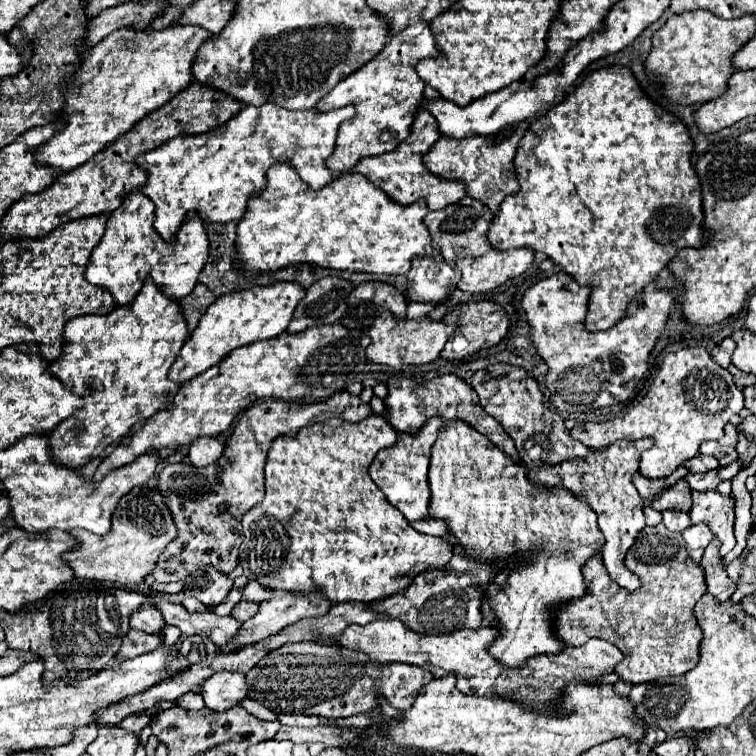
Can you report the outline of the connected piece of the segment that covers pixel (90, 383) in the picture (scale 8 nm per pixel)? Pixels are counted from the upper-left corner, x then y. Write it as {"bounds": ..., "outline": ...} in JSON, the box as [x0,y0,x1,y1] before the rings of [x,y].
{"bounds":[45,277,189,469],"outline":[[[147,277],[143,289],[139,291],[139,295],[131,305],[115,307],[105,317],[87,315],[87,317],[75,317],[67,321],[63,331],[61,355],[49,365],[49,369],[53,377],[57,377],[61,383],[71,385],[71,389],[79,393],[81,409],[75,411],[65,421],[61,421],[53,431],[45,435],[49,439],[51,459],[67,469],[79,469],[87,461],[99,457],[99,453],[107,445],[123,437],[133,425],[137,425],[143,419],[149,419],[159,409],[165,409],[171,403],[171,397],[175,397],[175,393],[179,391],[179,385],[169,381],[167,373],[175,357],[179,355],[187,333],[189,331],[181,315],[179,303],[167,299],[151,281],[151,277]]]}

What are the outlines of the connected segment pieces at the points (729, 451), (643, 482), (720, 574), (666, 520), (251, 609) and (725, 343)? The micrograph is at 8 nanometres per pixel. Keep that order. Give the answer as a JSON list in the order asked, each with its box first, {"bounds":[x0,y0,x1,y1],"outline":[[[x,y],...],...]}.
[{"bounds":[701,423,739,465],"outline":[[[727,423],[725,435],[721,439],[701,443],[701,453],[715,455],[721,465],[729,465],[729,463],[737,461],[737,457],[739,457],[739,453],[735,453],[735,443],[737,443],[737,427]]]},{"bounds":[633,465,689,501],"outline":[[[681,465],[673,475],[665,477],[665,479],[647,479],[647,477],[641,477],[639,473],[633,477],[633,483],[641,495],[643,501],[647,501],[647,497],[655,497],[655,493],[661,493],[663,489],[669,489],[671,485],[675,485],[679,479],[683,479],[689,471]]]},{"bounds":[701,539,737,601],"outline":[[[713,539],[701,559],[701,567],[705,569],[705,581],[707,581],[707,591],[713,593],[719,601],[727,601],[737,585],[727,577],[723,557],[719,557],[719,539]]]},{"bounds":[663,511,691,531],"outline":[[[663,511],[663,525],[669,531],[685,531],[691,525],[691,519],[687,513],[675,513],[675,511]]]},{"bounds":[231,601,259,621],"outline":[[[239,601],[235,607],[233,607],[233,611],[231,611],[231,617],[235,617],[237,621],[247,621],[247,619],[251,619],[255,613],[257,613],[257,609],[259,609],[259,601]]]},{"bounds":[713,337,735,367],"outline":[[[731,337],[723,339],[723,341],[721,341],[721,345],[717,347],[717,353],[713,355],[713,361],[715,361],[719,367],[729,367],[729,365],[731,365],[733,349],[735,349],[735,341],[733,341]]]}]

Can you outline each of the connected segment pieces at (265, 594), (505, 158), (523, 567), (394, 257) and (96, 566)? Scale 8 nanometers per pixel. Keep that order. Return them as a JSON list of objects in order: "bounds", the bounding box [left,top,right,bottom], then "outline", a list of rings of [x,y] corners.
[{"bounds":[243,581,273,599],"outline":[[[249,581],[249,585],[243,589],[243,597],[247,597],[247,599],[269,599],[271,595],[273,595],[271,589],[263,589],[255,581]]]},{"bounds":[423,121,529,213],"outline":[[[521,121],[519,127],[513,131],[513,135],[503,141],[495,141],[491,137],[465,137],[459,141],[441,137],[429,149],[429,153],[423,161],[425,161],[427,169],[431,173],[435,173],[437,177],[463,181],[467,195],[471,195],[471,199],[483,201],[483,205],[487,205],[493,213],[497,213],[503,199],[509,195],[515,195],[519,191],[519,183],[515,177],[515,169],[513,169],[513,157],[515,157],[519,139],[527,131],[527,127],[529,127],[529,123]]]},{"bounds":[429,421,603,669],"outline":[[[447,421],[433,445],[429,467],[429,519],[443,519],[449,535],[457,539],[465,553],[477,553],[475,557],[485,563],[499,563],[501,569],[507,567],[511,571],[505,585],[489,581],[479,587],[497,621],[493,625],[497,637],[487,651],[507,669],[521,669],[531,657],[561,653],[565,649],[565,643],[555,633],[555,609],[583,597],[587,585],[581,569],[585,561],[603,547],[603,533],[597,527],[597,515],[591,507],[565,489],[539,489],[525,475],[523,465],[515,465],[501,449],[497,449],[485,435],[471,429],[465,421]]]},{"bounds":[235,163,433,277],"outline":[[[277,163],[267,171],[267,185],[265,189],[261,189],[261,193],[255,193],[255,197],[249,199],[247,211],[241,217],[241,221],[237,223],[237,259],[235,259],[235,267],[245,273],[245,277],[257,277],[261,273],[269,273],[269,271],[279,271],[285,269],[289,265],[317,265],[317,267],[325,267],[325,269],[337,269],[337,271],[357,271],[357,273],[385,273],[385,275],[405,275],[407,269],[411,269],[411,257],[431,257],[433,255],[433,245],[431,245],[431,235],[427,231],[427,227],[423,225],[423,217],[427,215],[427,207],[425,201],[419,199],[415,205],[411,207],[403,207],[397,205],[395,201],[391,201],[381,189],[375,189],[375,185],[363,177],[363,175],[343,175],[337,181],[331,181],[327,187],[323,187],[321,191],[313,191],[309,189],[297,175],[297,171],[289,165],[289,163]]]},{"bounds":[65,485,177,587],"outline":[[[139,485],[131,489],[117,505],[113,513],[111,531],[103,537],[85,531],[71,531],[79,545],[67,553],[65,561],[73,569],[75,577],[121,583],[125,587],[139,585],[157,565],[159,555],[169,541],[177,537],[177,527],[173,523],[169,507],[163,503],[163,497],[157,487]]]}]

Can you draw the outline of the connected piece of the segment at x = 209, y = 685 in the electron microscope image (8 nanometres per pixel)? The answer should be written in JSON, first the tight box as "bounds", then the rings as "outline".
{"bounds":[203,671,249,711],"outline":[[[221,671],[203,681],[203,699],[205,705],[213,711],[227,711],[235,705],[239,705],[243,699],[249,697],[249,685],[245,681],[245,675],[241,673],[229,673]]]}

